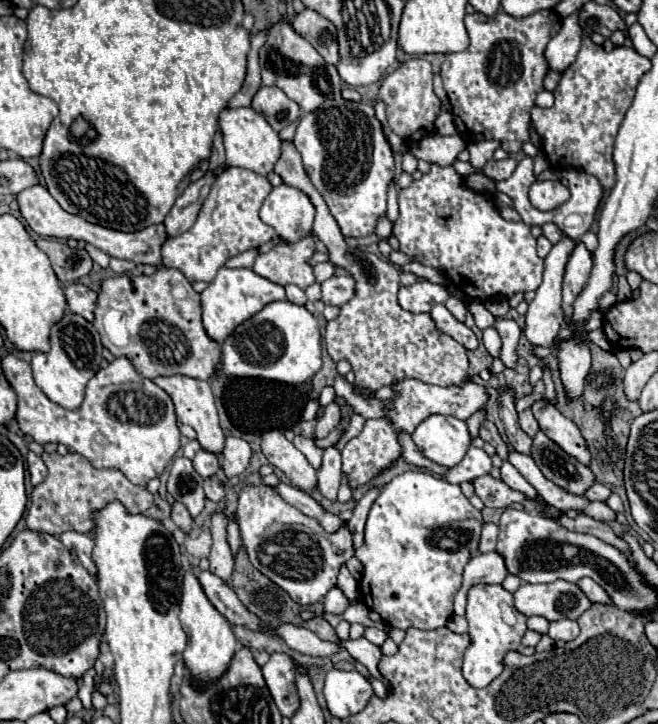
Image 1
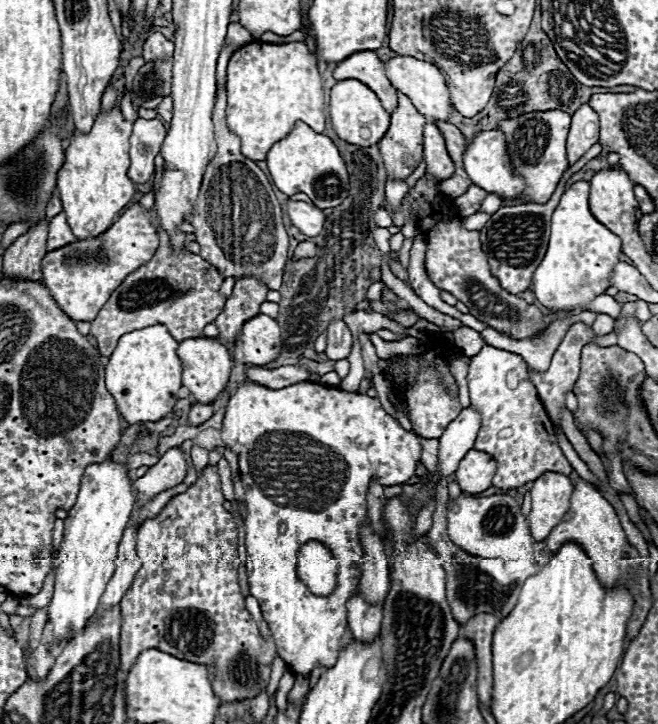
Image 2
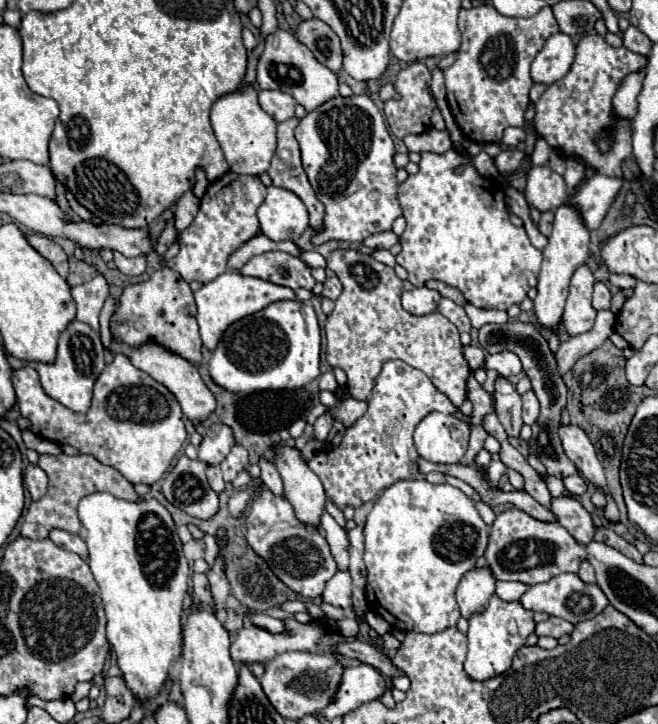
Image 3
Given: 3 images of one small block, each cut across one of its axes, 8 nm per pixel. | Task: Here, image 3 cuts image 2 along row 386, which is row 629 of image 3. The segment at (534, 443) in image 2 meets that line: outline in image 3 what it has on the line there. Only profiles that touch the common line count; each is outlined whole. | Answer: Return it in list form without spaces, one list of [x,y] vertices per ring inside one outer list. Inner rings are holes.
[[[496,594],[490,598],[486,612],[474,614],[470,618],[468,630],[468,656],[464,662],[464,670],[472,680],[484,682],[506,672],[512,664],[514,654],[526,644],[526,638],[534,632],[534,612],[522,608],[520,602],[504,602]]]

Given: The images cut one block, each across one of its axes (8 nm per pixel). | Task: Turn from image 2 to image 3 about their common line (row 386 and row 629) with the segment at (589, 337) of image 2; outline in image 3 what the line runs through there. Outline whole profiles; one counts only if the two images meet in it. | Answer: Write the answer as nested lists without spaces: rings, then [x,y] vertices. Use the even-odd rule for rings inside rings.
[[[556,616],[548,618],[546,622],[536,624],[536,634],[538,636],[554,636],[554,638],[560,638],[564,634],[572,634],[572,630],[574,630],[574,626],[570,622],[562,620],[562,618],[556,618]]]

